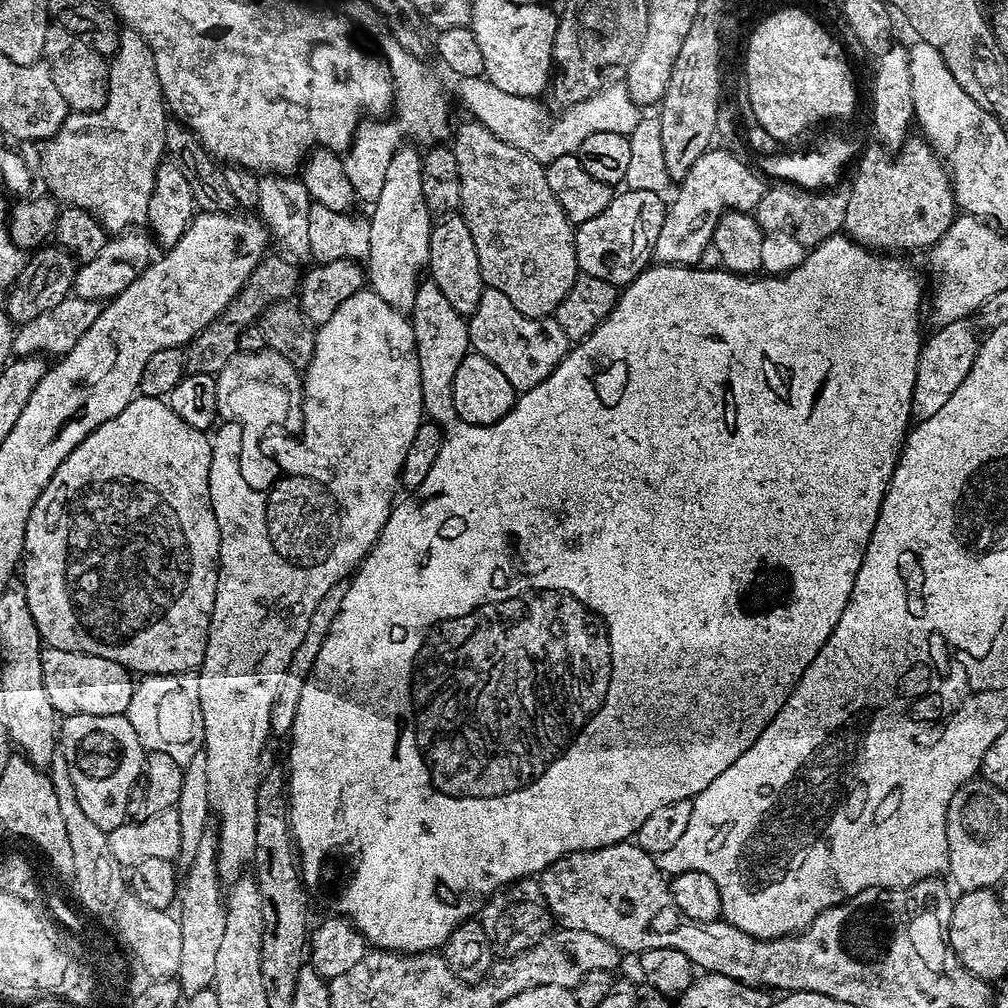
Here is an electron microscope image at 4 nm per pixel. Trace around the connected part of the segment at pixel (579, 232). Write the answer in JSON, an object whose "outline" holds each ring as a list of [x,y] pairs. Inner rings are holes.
{"outline":[[[624,190],[624,193],[613,195],[610,206],[598,214],[598,218],[590,218],[590,222],[575,225],[576,234],[576,266],[583,275],[602,278],[602,282],[610,282],[617,286],[627,286],[644,271],[646,261],[652,256],[652,247],[658,238],[658,230],[662,230],[666,211],[665,197],[658,192],[642,190]]]}

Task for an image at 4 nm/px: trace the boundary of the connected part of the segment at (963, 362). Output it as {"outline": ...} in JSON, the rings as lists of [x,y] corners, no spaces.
{"outline":[[[971,319],[950,322],[945,328],[936,328],[933,336],[923,341],[920,348],[916,382],[914,384],[914,398],[912,399],[912,414],[917,421],[934,418],[946,402],[954,395],[954,390],[962,386],[962,382],[976,361],[976,355],[982,343],[977,329]]]}

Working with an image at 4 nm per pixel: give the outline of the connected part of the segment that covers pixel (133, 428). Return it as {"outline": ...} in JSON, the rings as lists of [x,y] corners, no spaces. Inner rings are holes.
{"outline":[[[137,395],[136,399],[132,400],[126,406],[126,410],[122,410],[122,414],[110,418],[102,426],[95,428],[94,431],[66,457],[62,462],[62,466],[58,466],[54,478],[50,478],[46,490],[42,490],[42,494],[38,498],[38,502],[34,506],[30,518],[26,522],[26,538],[24,539],[24,554],[22,557],[22,576],[24,572],[22,587],[26,594],[26,602],[30,608],[34,626],[38,628],[41,641],[43,641],[47,647],[57,648],[58,650],[85,652],[86,654],[94,654],[98,658],[110,658],[110,662],[118,662],[133,674],[170,674],[171,672],[192,672],[193,670],[199,669],[200,663],[204,661],[206,646],[208,645],[210,618],[214,614],[214,598],[216,597],[216,569],[220,563],[220,535],[218,534],[218,522],[214,518],[214,510],[210,502],[210,486],[208,485],[211,462],[212,440],[205,429],[195,428],[186,422],[182,422],[182,418],[178,418],[178,414],[174,414],[174,410],[163,399],[155,396]]]}

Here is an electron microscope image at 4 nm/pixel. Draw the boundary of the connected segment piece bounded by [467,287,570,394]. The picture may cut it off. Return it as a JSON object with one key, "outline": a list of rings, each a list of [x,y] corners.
{"outline":[[[485,287],[482,298],[478,298],[478,310],[474,310],[467,321],[471,351],[490,358],[520,394],[541,384],[570,351],[570,342],[556,319],[522,314],[502,290]]]}

